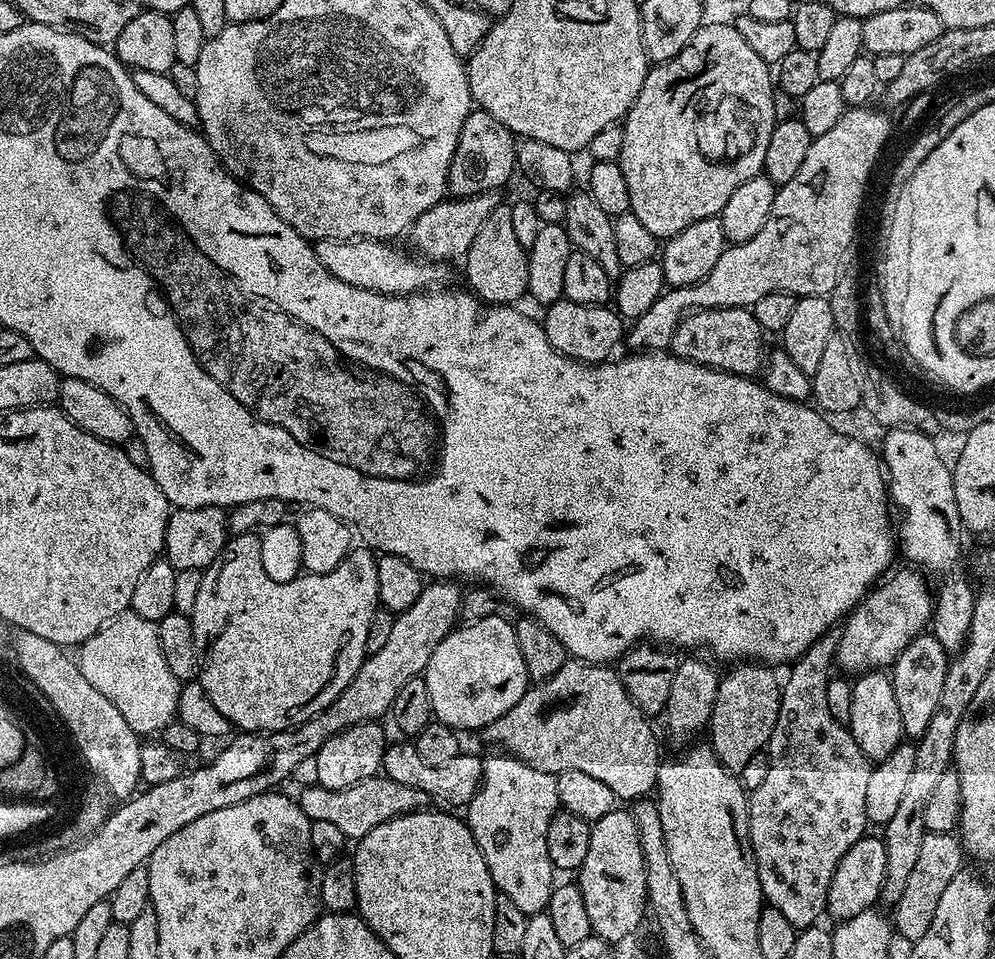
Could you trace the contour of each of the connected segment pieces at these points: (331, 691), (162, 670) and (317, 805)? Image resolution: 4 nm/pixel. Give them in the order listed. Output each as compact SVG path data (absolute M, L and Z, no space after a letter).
M256 534L247 536L233 535L220 551L220 559L215 567L203 569L202 586L198 590L198 598L194 602L191 612L194 626L194 642L196 652L200 655L200 685L210 694L210 702L218 706L218 712L228 719L233 729L245 732L284 732L288 728L296 728L314 718L319 712L325 712L336 701L338 694L350 686L350 682L358 674L358 670L366 659L366 634L370 634L370 618L378 610L380 595L378 594L378 566L377 557L367 547L360 546L348 553L339 568L330 574L318 574L317 577L296 577L292 582L274 582L262 568L261 537Z
M130 610L120 612L78 648L78 663L86 682L110 698L118 714L122 714L128 725L144 738L163 733L164 728L176 720L182 683L170 666L166 666L156 625L157 621L138 618L138 614Z
M377 774L358 782L354 786L346 786L342 790L326 790L321 784L310 784L299 789L298 803L300 809L311 821L330 822L338 826L349 841L361 840L374 826L382 826L382 822L390 822L390 818L398 818L407 812L419 812L427 809L430 797L414 786L402 786L402 782L394 782L389 776Z

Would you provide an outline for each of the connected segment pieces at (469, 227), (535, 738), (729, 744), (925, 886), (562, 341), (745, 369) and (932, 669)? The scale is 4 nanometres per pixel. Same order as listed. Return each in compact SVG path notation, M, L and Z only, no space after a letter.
M499 191L483 192L477 196L441 200L433 208L426 210L426 214L422 214L422 218L418 218L412 223L410 237L412 236L413 246L417 248L415 251L429 262L456 259L459 261L464 258L467 251L470 250L470 246L473 245L474 238L485 225L486 218L493 213L495 207L502 203L500 195Z
M570 658L548 680L533 683L522 698L502 718L490 722L482 729L488 744L497 744L497 749L511 754L523 764L534 766L543 772L559 774L566 770L582 770L598 778L614 790L617 801L636 802L656 788L658 770L662 763L656 736L652 733L649 717L629 698L620 681L620 673L607 664L586 664Z
M740 662L729 668L732 669L720 676L718 698L714 698L710 747L723 768L738 774L754 754L767 749L774 722L778 722L782 680L772 673L775 671L771 667L760 662Z
M925 832L922 838L922 846L918 853L918 859L914 865L914 871L910 874L906 887L902 889L902 898L894 905L890 912L890 920L894 925L894 932L905 942L911 942L923 938L930 921L934 918L938 901L946 891L946 886L954 874L962 870L960 864L966 860L964 845L960 842L959 835L947 832L946 834L934 834Z
M561 298L547 305L543 312L544 333L550 338L550 346L566 358L583 364L605 363L626 336L626 324L620 313L603 304L579 304Z
M701 308L689 311L676 327L670 352L673 356L707 368L752 378L761 371L766 360L764 339L764 329L758 326L754 314L748 308Z
M921 634L913 638L891 665L890 679L894 698L898 698L898 714L902 714L905 737L919 738L926 726L930 726L930 718L934 718L934 710L938 710L938 698L942 698L942 682L946 682L949 663L950 656L942 642L931 634Z

